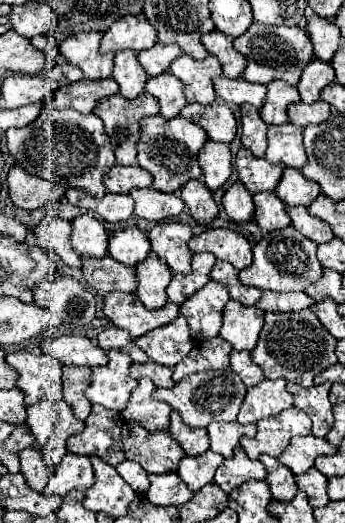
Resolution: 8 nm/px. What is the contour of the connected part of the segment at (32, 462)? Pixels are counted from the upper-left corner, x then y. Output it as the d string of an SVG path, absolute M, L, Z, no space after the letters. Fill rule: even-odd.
M35 447L23 449L19 453L19 461L21 461L21 473L25 475L29 487L41 493L47 487L47 481L49 481L49 475L51 475L45 467L41 451L35 449Z

